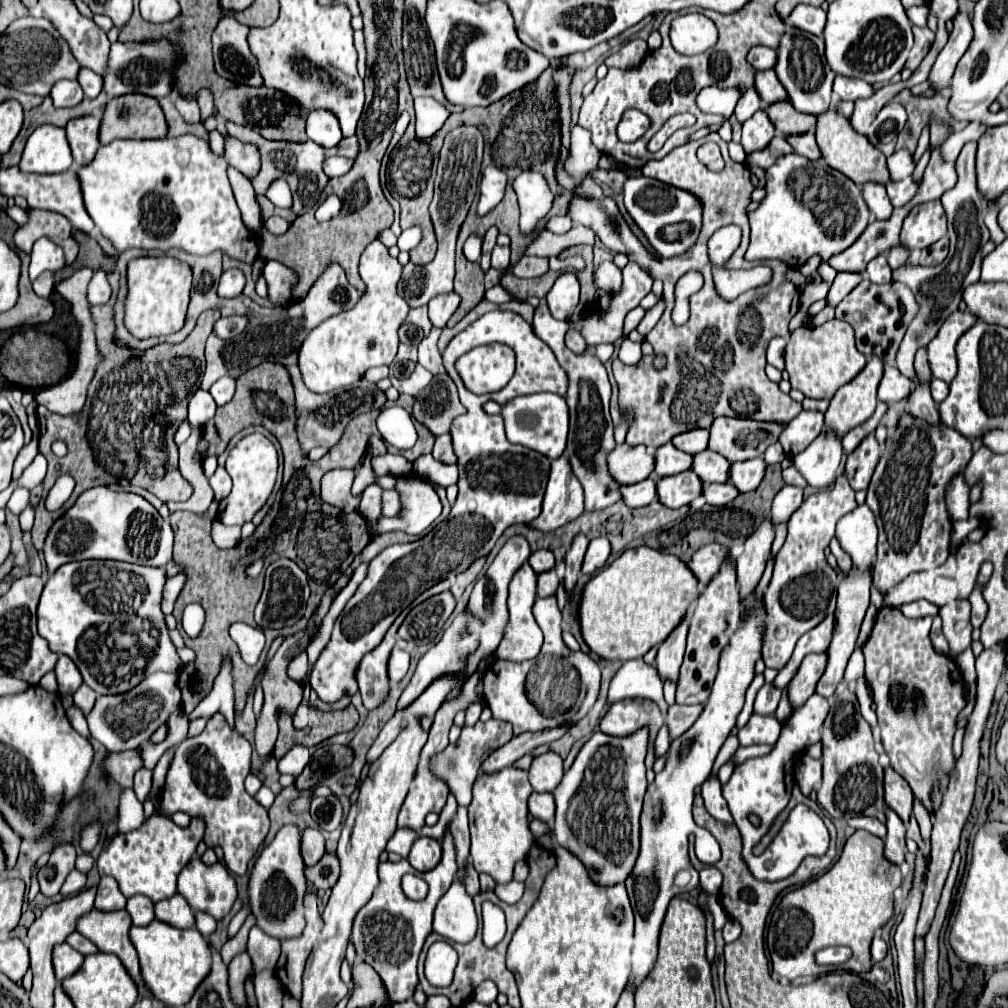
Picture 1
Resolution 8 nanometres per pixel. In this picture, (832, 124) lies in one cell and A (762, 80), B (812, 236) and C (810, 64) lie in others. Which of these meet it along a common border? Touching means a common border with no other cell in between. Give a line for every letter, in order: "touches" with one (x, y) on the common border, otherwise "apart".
A: apart
B: touches (838, 171)
C: touches (823, 112)

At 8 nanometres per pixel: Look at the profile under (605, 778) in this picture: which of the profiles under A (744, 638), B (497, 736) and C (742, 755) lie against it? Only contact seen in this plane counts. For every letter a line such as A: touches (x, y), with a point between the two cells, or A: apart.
A: touches (639, 834)
B: apart
C: apart

